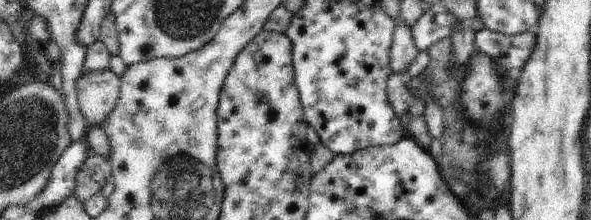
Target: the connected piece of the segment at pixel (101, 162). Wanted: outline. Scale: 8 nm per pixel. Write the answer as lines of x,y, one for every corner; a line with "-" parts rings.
90,153
77,173
74,195
84,203
95,196
109,181
112,181
110,159

